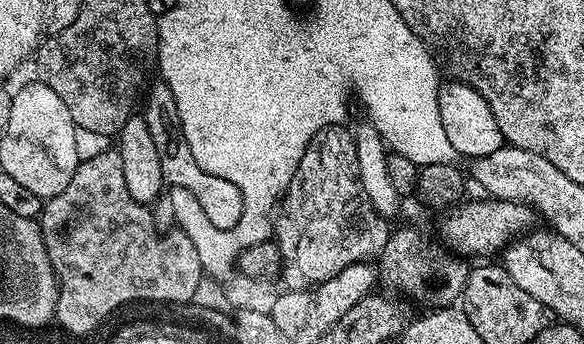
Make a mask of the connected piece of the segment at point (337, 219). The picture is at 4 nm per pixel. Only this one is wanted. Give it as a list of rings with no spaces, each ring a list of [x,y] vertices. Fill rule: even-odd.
[[[334,125],[332,127],[319,129],[315,133],[315,137],[307,145],[307,149],[299,161],[299,169],[295,169],[295,177],[291,181],[291,185],[288,189],[285,190],[285,194],[279,204],[279,210],[275,215],[275,242],[277,248],[281,250],[281,258],[284,266],[288,268],[288,270],[290,267],[290,269],[302,279],[300,282],[305,285],[322,283],[331,277],[335,277],[335,273],[343,273],[343,269],[347,269],[347,265],[363,263],[380,256],[381,250],[385,248],[389,240],[390,224],[379,213],[375,213],[375,209],[367,201],[367,197],[363,193],[363,185],[359,181],[359,156],[355,153],[353,131],[347,128],[348,126],[345,125]]]

